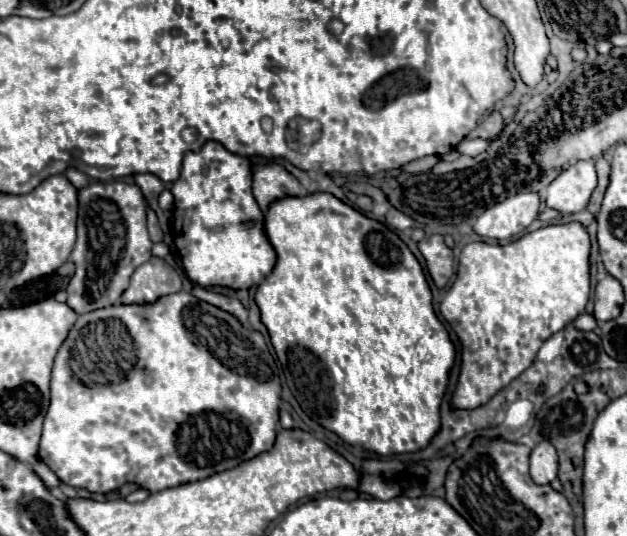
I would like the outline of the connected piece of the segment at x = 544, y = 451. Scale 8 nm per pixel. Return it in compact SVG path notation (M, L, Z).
M547 440L531 450L531 478L537 484L549 484L557 476L557 452Z

